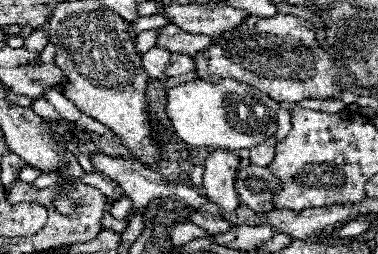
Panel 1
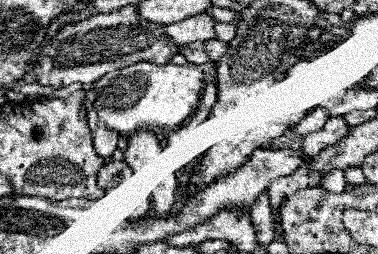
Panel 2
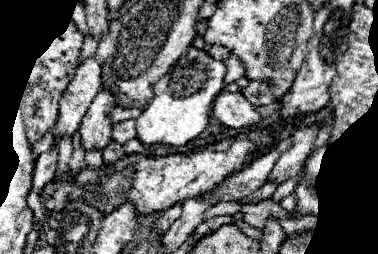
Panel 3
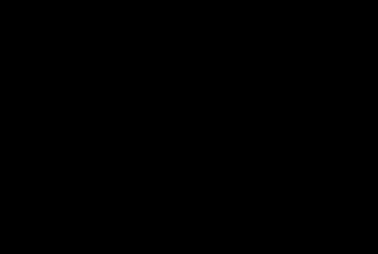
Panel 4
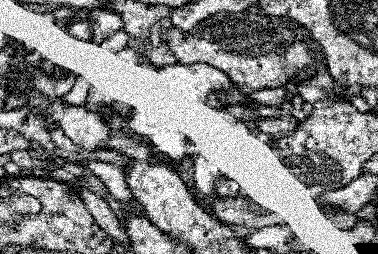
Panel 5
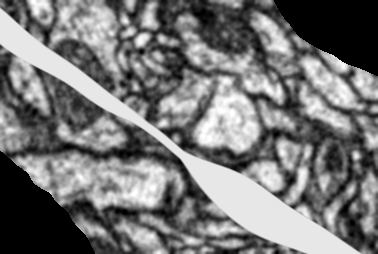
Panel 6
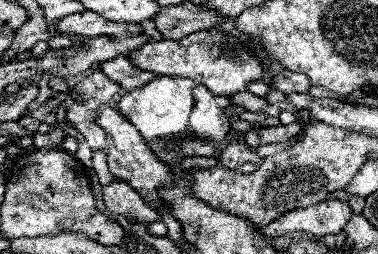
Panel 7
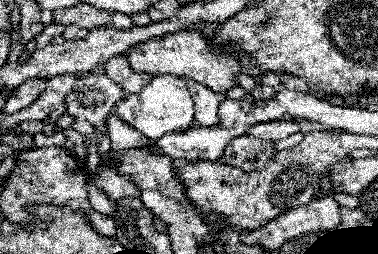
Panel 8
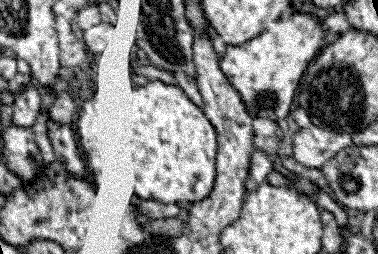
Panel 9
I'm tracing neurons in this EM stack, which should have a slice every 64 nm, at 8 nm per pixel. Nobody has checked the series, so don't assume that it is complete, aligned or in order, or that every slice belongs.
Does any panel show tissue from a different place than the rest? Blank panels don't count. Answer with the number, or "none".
9

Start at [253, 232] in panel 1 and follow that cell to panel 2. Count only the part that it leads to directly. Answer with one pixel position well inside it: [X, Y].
[156, 253]

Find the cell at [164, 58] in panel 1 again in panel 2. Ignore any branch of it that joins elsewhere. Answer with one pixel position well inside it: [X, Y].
[216, 48]

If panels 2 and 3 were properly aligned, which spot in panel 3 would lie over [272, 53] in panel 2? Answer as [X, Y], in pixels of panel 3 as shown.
[97, 197]

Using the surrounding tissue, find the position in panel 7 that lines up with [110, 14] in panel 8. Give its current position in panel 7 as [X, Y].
[110, 18]

